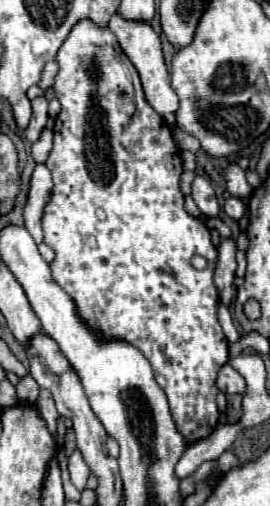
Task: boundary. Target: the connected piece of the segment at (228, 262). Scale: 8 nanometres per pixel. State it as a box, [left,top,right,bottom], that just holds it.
[213,239,237,305]

